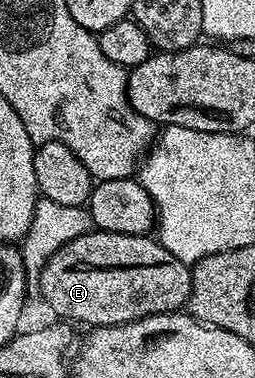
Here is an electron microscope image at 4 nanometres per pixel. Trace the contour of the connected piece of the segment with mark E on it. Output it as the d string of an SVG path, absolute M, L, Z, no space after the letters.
M97 228L90 229L86 234L76 236L70 243L64 244L54 255L51 256L47 263L44 264L40 272L36 287L44 301L50 305L50 310L59 319L65 320L71 324L79 324L83 322L86 328L93 328L96 326L119 326L120 324L128 324L135 322L141 318L148 316L156 316L157 314L172 314L181 311L183 307L190 301L190 293L192 292L192 276L190 275L191 267L185 262L176 260L176 256L172 256L172 252L164 249L161 242L155 240L153 237L144 234L117 234L116 232L108 232L107 230L100 230Z

